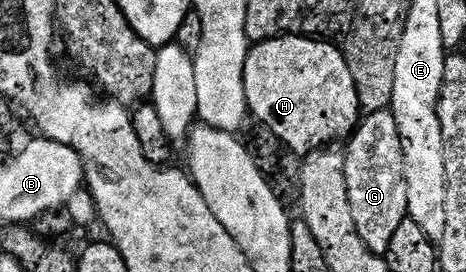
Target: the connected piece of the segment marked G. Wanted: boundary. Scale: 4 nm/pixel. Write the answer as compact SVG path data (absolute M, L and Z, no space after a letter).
M390 109L366 115L358 123L344 147L346 160L347 197L351 204L355 226L363 244L371 253L388 255L391 240L399 224L409 216L407 204L407 172L402 138Z

